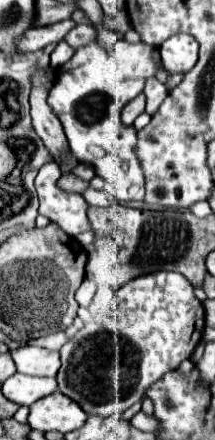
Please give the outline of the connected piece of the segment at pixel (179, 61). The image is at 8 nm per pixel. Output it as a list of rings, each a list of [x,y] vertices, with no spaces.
[[[179,33],[169,37],[161,47],[161,61],[167,73],[187,73],[197,63],[197,51],[199,45],[191,35]]]

